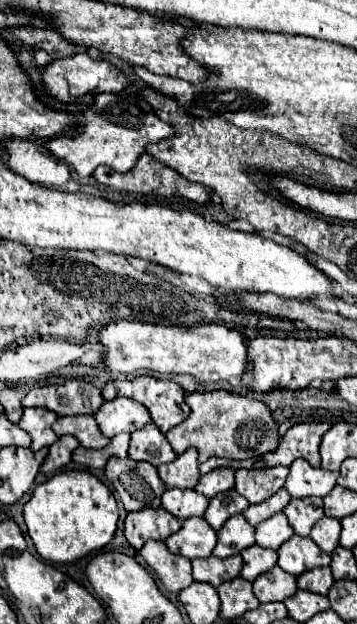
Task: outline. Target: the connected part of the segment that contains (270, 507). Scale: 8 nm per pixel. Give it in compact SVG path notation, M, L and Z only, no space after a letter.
M282 488L282 490L278 490L272 498L268 498L266 502L248 506L242 514L244 514L244 518L246 518L252 526L258 526L260 522L264 522L264 520L268 520L270 516L274 516L276 512L280 512L288 502L290 502L290 494L286 492L286 488Z

